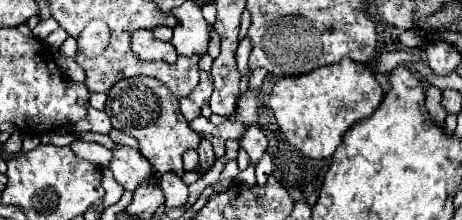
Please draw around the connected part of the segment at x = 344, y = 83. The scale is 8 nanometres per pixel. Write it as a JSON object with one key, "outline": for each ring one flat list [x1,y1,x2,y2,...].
{"outline":[[343,58,339,64,281,78,273,86,269,106,273,108,280,132,287,142,305,156,321,160,329,158,341,144,345,130,349,130,351,124,369,118,381,100,383,92,373,76,373,70,359,66,359,62,353,62,351,58]]}

